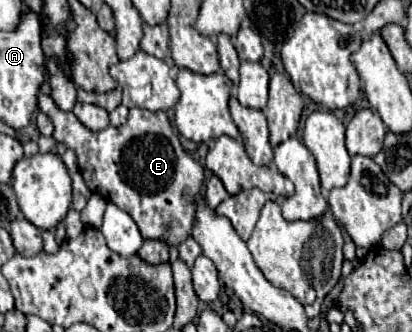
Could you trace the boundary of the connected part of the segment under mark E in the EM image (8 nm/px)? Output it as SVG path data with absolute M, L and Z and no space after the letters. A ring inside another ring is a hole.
M49 102L49 118L55 126L53 138L57 142L63 142L71 150L75 150L77 160L79 160L79 170L83 174L87 188L91 192L103 194L109 202L125 210L139 226L139 232L145 240L165 240L165 244L169 246L179 246L193 234L195 210L197 210L195 200L205 182L205 174L203 174L203 166L195 162L191 156L187 156L187 152L183 150L179 142L179 134L171 128L165 112L149 112L141 108L131 108L127 116L127 124L119 128L107 126L105 130L99 130L97 134L87 130L75 118L73 112L59 110L55 102Z

